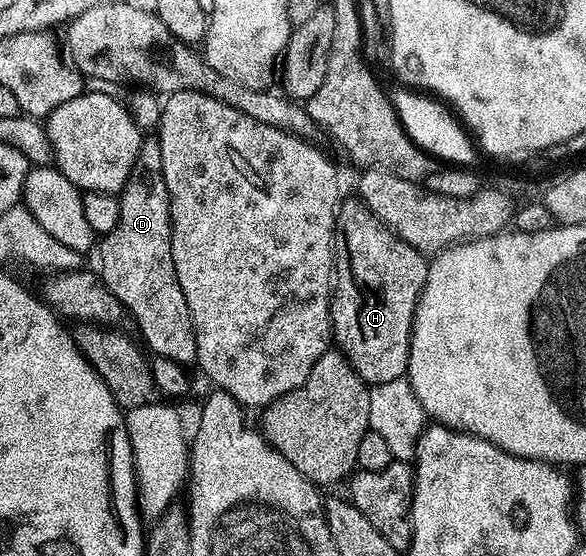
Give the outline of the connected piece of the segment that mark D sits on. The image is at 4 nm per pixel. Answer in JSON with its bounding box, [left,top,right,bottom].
[99,138,197,365]

